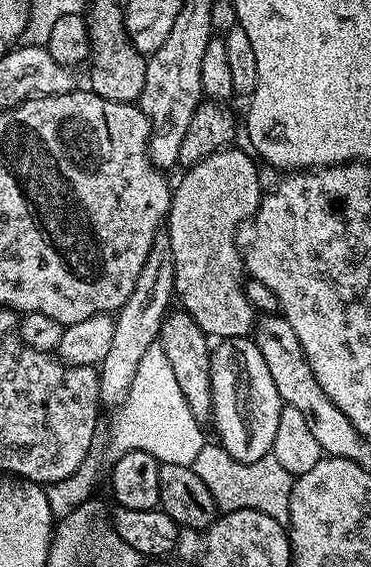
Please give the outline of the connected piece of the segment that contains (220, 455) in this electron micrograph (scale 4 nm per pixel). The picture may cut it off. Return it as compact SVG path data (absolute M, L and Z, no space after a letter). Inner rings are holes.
M209 441L199 451L192 469L207 486L220 512L233 512L253 508L266 513L280 523L288 524L290 498L293 495L294 476L270 453L251 464L235 461L221 444ZM214 443L214 444L213 444Z

